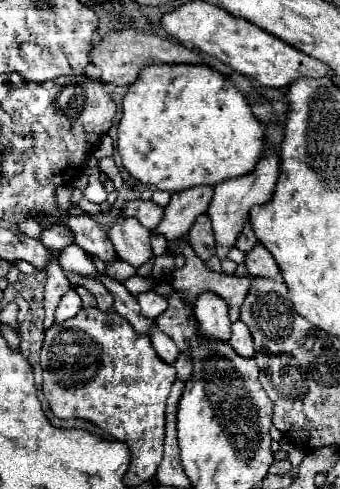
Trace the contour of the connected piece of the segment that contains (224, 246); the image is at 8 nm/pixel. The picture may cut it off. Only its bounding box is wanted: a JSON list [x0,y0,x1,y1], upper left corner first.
[207,146,279,258]

